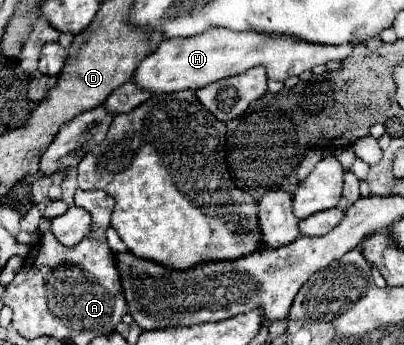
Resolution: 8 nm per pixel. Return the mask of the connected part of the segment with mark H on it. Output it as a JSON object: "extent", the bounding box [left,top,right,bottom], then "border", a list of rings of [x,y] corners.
{"extent":[135,27,351,93],"border":[[[213,27],[211,31],[203,31],[203,35],[195,35],[195,37],[183,37],[183,39],[165,39],[161,41],[161,45],[157,47],[155,53],[151,53],[147,59],[141,61],[141,65],[135,71],[135,81],[141,89],[147,89],[151,93],[175,93],[175,91],[183,91],[183,89],[201,89],[213,81],[219,79],[227,79],[233,75],[239,75],[241,71],[247,71],[255,65],[265,67],[267,77],[275,79],[275,81],[285,81],[287,77],[295,77],[301,75],[303,71],[309,71],[315,65],[325,65],[327,61],[343,61],[349,53],[351,53],[351,43],[345,45],[315,45],[315,43],[303,43],[303,39],[287,39],[287,35],[283,35],[283,39],[279,39],[279,35],[255,35],[253,31],[231,31],[225,27]]]}

